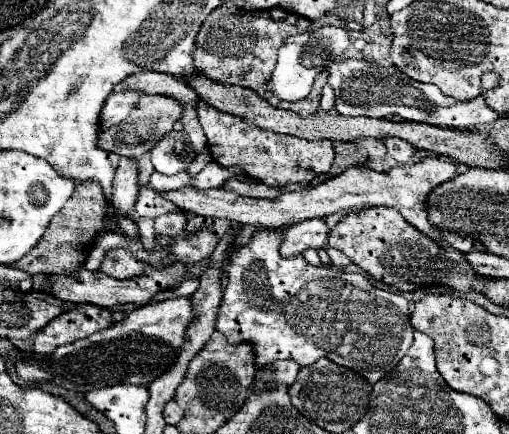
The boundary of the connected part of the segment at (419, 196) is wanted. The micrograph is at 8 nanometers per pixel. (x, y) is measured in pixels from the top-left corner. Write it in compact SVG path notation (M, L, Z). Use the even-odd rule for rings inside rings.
M425 157L413 165L393 167L387 173L377 173L373 169L349 167L341 175L335 175L317 187L311 187L307 191L297 191L297 193L281 193L273 201L241 197L241 195L235 195L231 191L221 191L221 189L205 189L203 191L193 185L185 185L175 191L161 191L159 195L165 197L167 201L175 203L183 211L189 211L195 215L225 217L225 219L237 221L241 225L263 225L263 227L287 227L287 225L293 225L293 223L299 223L305 219L329 217L333 213L359 211L365 207L393 207L413 227L423 231L427 237L439 241L441 233L435 231L427 221L425 197L427 197L427 191L431 191L431 187L455 177L457 173L459 173L459 169L453 161L443 161L441 157Z

